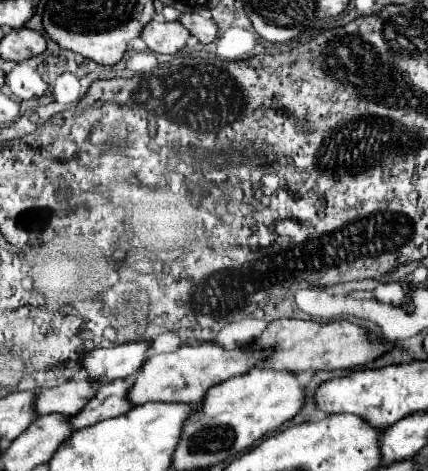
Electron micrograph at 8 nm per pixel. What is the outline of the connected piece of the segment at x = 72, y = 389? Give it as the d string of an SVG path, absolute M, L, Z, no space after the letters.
M69 381L63 385L57 385L53 389L39 389L35 393L35 413L49 415L49 413L59 413L59 415L75 415L75 411L81 411L85 403L93 397L93 383L85 381Z

